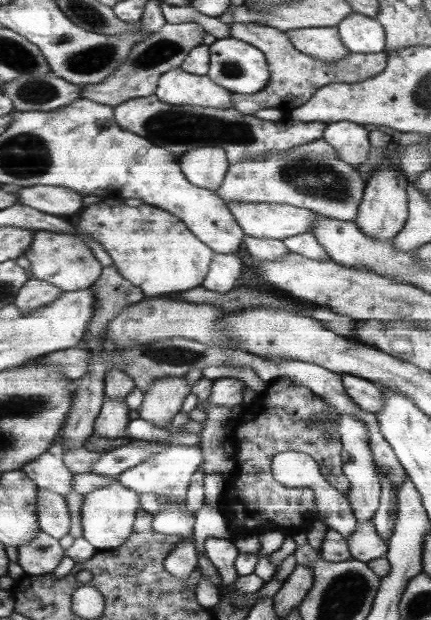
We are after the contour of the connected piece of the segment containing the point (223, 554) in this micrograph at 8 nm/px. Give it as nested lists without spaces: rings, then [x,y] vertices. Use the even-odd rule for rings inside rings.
[[[209,537],[205,541],[204,547],[205,554],[217,569],[222,583],[224,585],[235,583],[235,580],[239,579],[240,575],[236,572],[233,564],[235,564],[235,559],[237,559],[239,554],[232,540]]]

